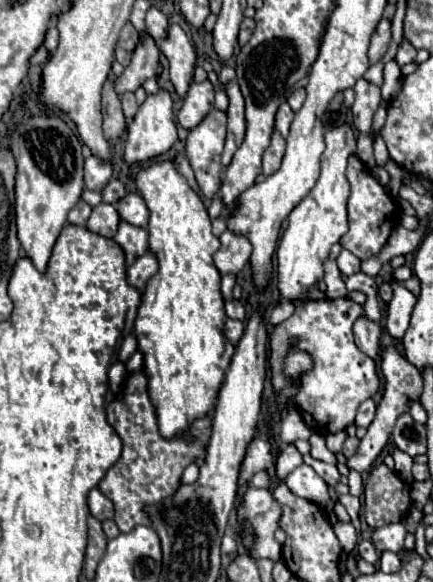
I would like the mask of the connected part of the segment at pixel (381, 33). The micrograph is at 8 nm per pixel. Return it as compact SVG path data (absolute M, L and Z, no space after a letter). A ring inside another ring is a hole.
M382 19L372 35L372 41L370 41L370 51L368 51L368 59L370 59L370 65L374 65L376 61L380 61L384 57L384 53L388 51L388 45L390 45L390 39L392 39L392 23L388 19Z

